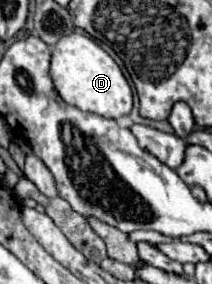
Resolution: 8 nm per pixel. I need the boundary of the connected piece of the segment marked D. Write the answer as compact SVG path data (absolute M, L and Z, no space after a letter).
M74 31L58 39L50 59L50 79L58 95L68 105L74 105L82 111L90 111L108 119L118 119L132 111L132 89L120 67L100 45L82 33Z

